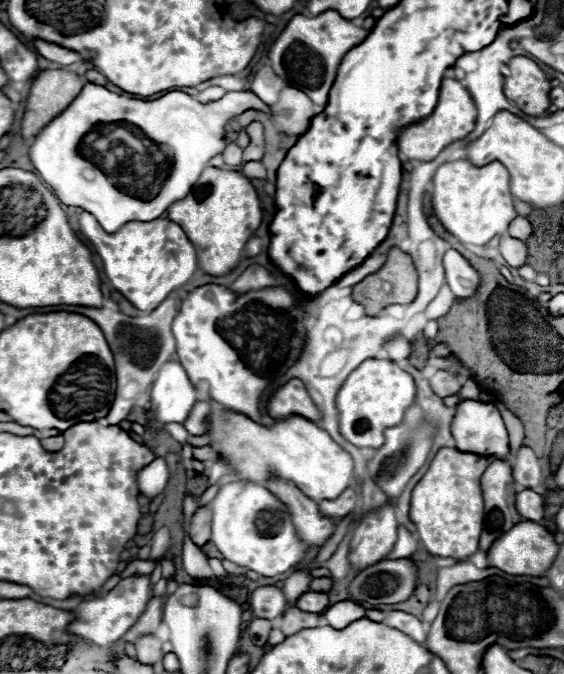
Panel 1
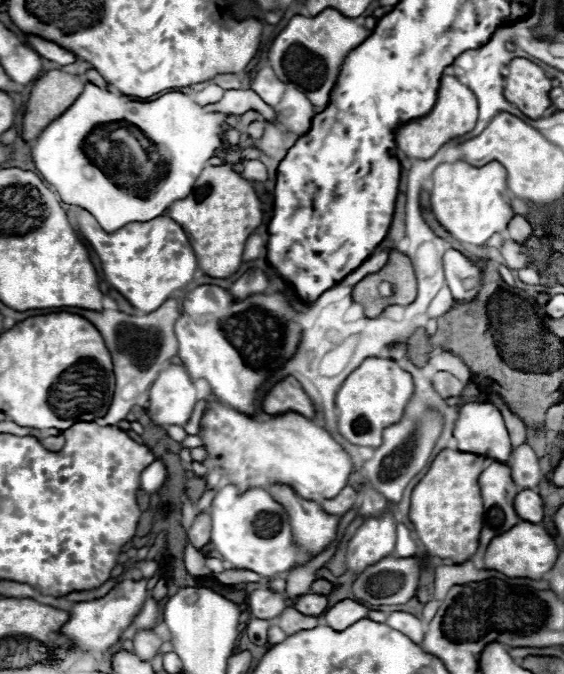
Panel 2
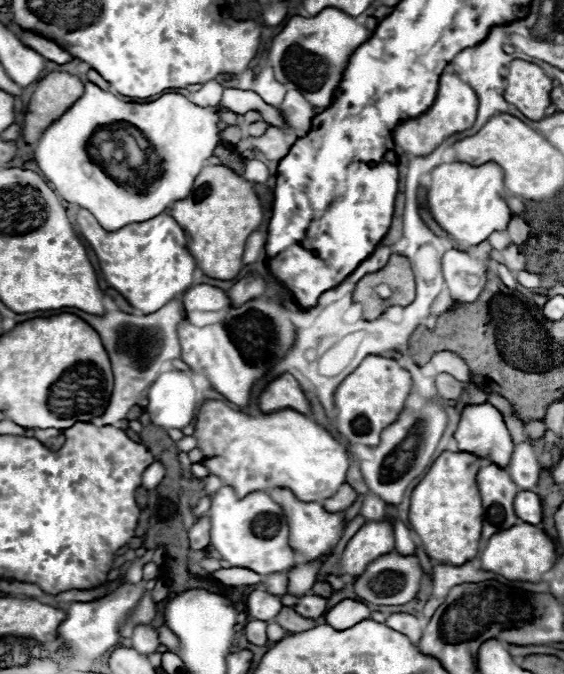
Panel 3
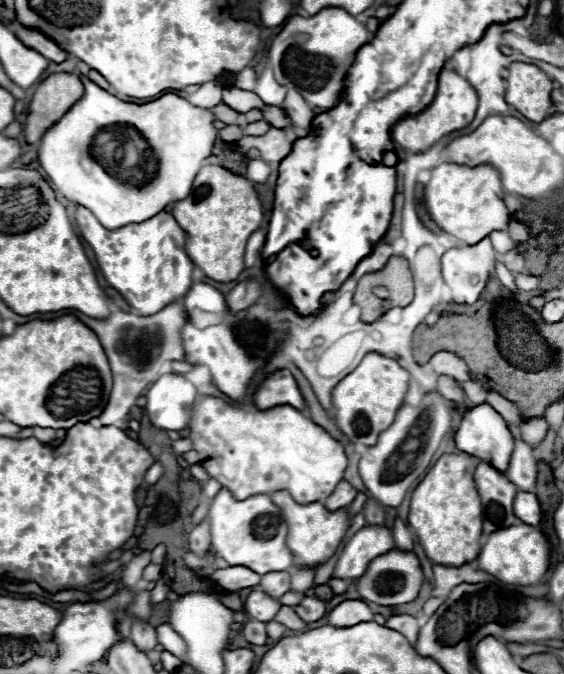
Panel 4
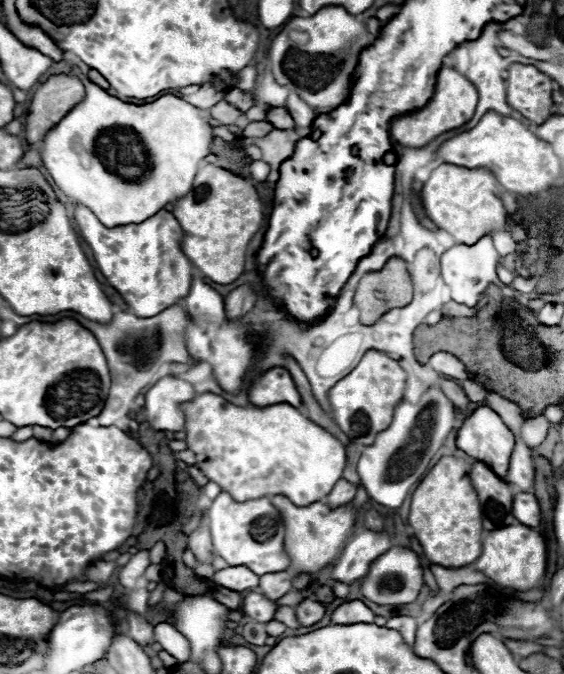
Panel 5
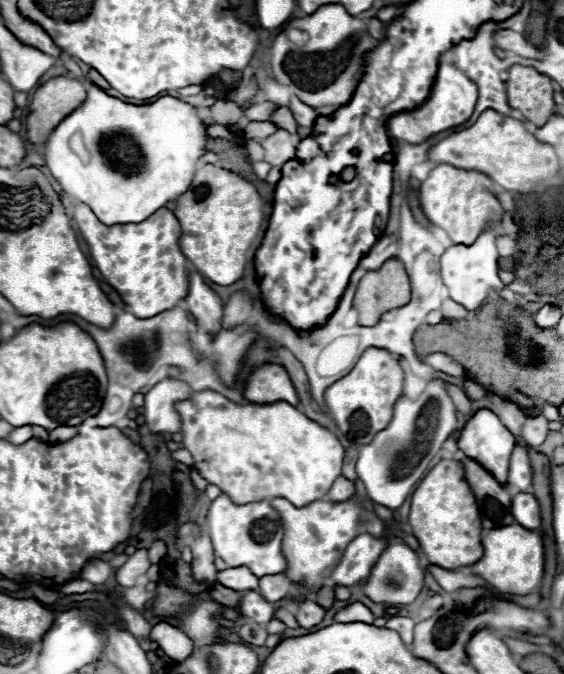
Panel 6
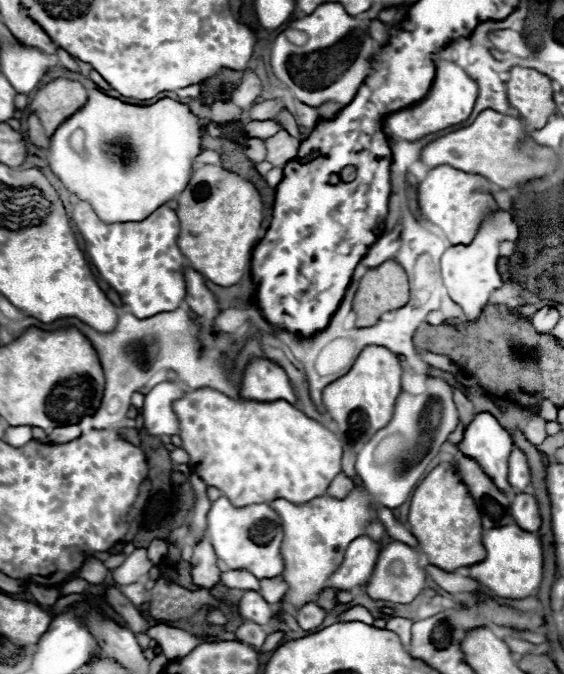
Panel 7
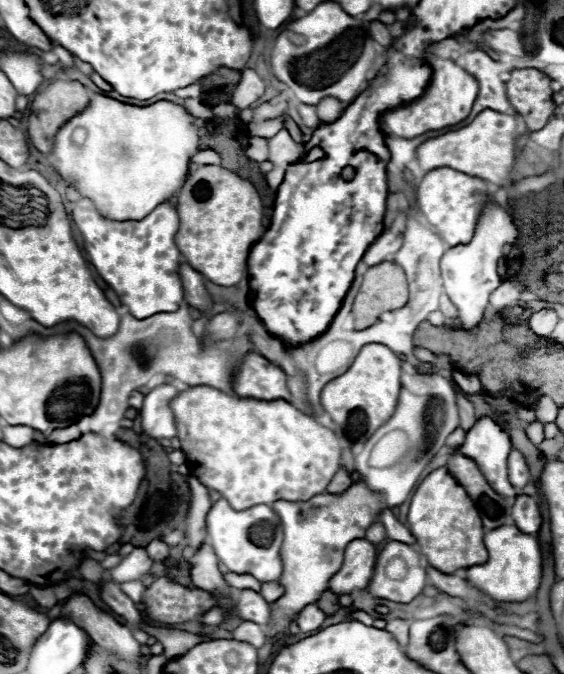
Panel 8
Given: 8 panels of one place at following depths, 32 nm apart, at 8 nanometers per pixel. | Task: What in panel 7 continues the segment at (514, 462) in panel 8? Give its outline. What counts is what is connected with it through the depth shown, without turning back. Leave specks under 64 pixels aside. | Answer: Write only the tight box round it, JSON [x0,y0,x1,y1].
[508,448,530,490]

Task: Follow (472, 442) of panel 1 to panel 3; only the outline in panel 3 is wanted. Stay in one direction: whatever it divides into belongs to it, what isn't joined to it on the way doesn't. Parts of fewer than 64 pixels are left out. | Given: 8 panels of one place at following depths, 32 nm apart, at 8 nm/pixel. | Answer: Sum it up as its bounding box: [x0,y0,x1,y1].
[454,404,514,468]

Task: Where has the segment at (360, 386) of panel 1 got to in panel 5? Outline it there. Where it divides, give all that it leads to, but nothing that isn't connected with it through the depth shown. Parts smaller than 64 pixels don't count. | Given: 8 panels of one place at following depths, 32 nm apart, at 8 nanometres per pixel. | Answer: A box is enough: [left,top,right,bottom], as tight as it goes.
[328,350,406,444]

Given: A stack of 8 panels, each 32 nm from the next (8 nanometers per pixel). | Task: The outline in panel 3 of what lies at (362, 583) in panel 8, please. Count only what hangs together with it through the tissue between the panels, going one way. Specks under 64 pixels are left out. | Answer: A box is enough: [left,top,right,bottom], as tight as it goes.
[338,522,394,576]

